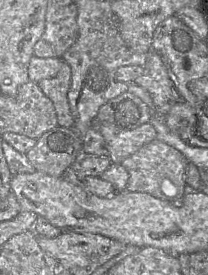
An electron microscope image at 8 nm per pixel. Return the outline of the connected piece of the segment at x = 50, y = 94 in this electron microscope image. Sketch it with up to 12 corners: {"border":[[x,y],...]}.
{"border":[[69,64],[37,85],[52,101],[58,126],[72,128]]}

